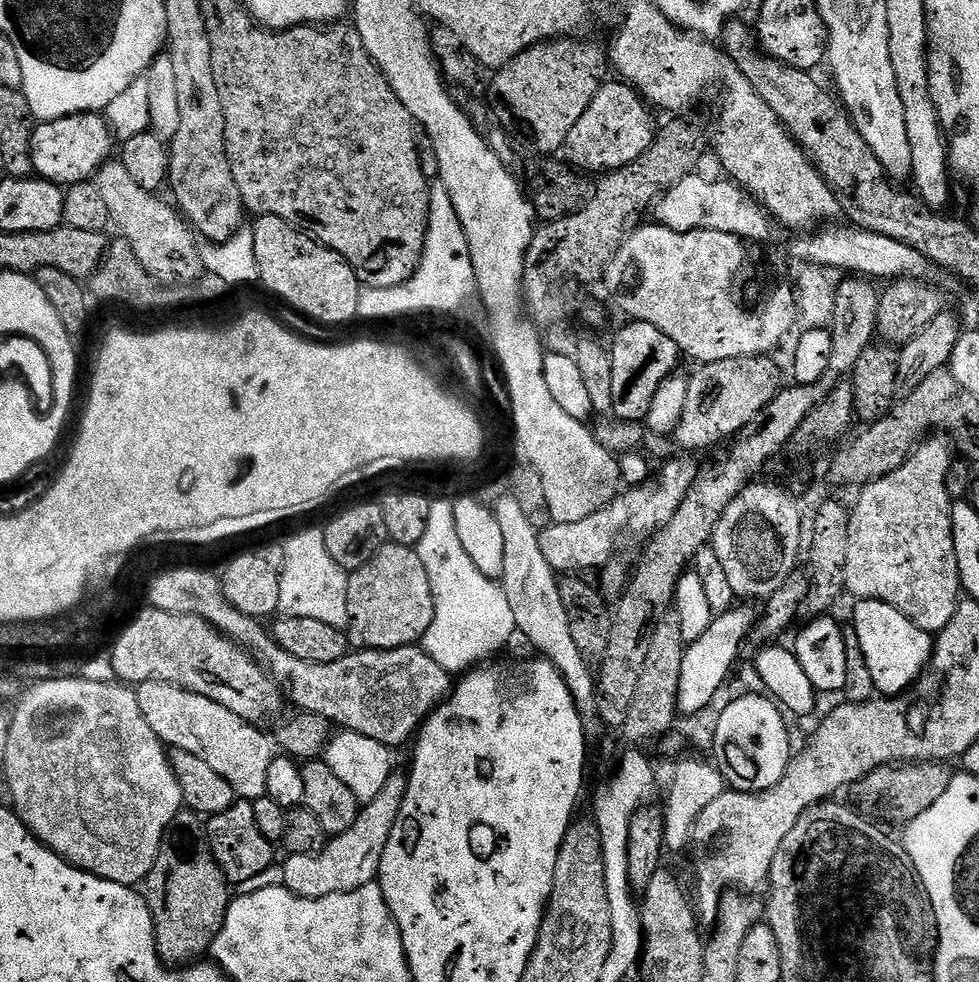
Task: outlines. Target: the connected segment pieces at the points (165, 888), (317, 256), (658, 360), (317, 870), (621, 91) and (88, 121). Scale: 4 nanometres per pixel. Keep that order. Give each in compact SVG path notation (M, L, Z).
M181 810L174 818L148 875L147 888L161 960L169 966L188 966L207 957L234 896L228 893L228 879L212 853L205 821L197 813Z
M255 217L251 230L260 271L259 283L265 284L278 299L285 300L290 307L320 324L344 324L360 316L358 298L362 285L342 254L330 250L282 218Z
M632 320L616 336L616 341L610 344L613 362L613 414L620 422L640 422L645 419L654 402L654 394L666 382L668 377L677 371L676 363L682 360L680 348L662 330L650 326L641 320Z
M393 770L386 786L382 786L378 798L361 807L360 816L354 822L354 826L350 826L350 830L346 830L340 836L331 837L324 850L317 856L298 854L287 857L288 861L284 864L283 887L289 888L302 898L317 900L330 894L358 890L373 883L379 877L382 854L386 854L386 842L390 842L394 822L398 822L398 814L402 810L407 789L407 775L403 771Z
M627 82L612 83L601 84L598 94L594 94L594 102L586 106L586 114L578 118L562 149L562 156L568 159L565 161L584 174L621 171L630 162L642 158L656 140L658 124L652 121L653 113L640 93Z
M95 112L45 120L32 129L32 171L39 179L61 186L91 181L98 169L107 164L113 155L112 144L114 145L114 137L107 119Z

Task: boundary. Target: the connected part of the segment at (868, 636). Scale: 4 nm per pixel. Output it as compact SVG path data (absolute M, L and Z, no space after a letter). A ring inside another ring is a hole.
M857 599L855 603L856 609L852 612L852 620L856 623L854 636L862 646L862 654L866 654L866 666L870 666L877 693L889 697L909 691L932 659L933 633L922 630L910 622L906 614L881 600Z

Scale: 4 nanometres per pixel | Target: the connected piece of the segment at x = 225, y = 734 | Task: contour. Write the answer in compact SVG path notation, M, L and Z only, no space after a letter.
M146 682L135 689L138 698L138 706L142 706L142 714L146 722L150 722L150 730L154 730L158 738L165 745L172 748L181 748L190 754L202 758L216 773L222 774L230 786L234 786L237 797L242 800L257 800L268 795L266 790L266 778L270 770L270 762L274 755L274 740L257 725L246 722L234 714L234 710L226 710L226 706L218 706L218 702L210 702L202 694L187 692L185 688L179 688L166 682Z

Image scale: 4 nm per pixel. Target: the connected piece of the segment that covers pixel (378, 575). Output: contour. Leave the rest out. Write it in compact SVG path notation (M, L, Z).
M387 543L358 570L348 577L348 643L356 650L394 650L410 648L423 641L426 630L434 622L436 603L430 590L430 574L422 566L422 558L416 548L407 548L401 544Z

